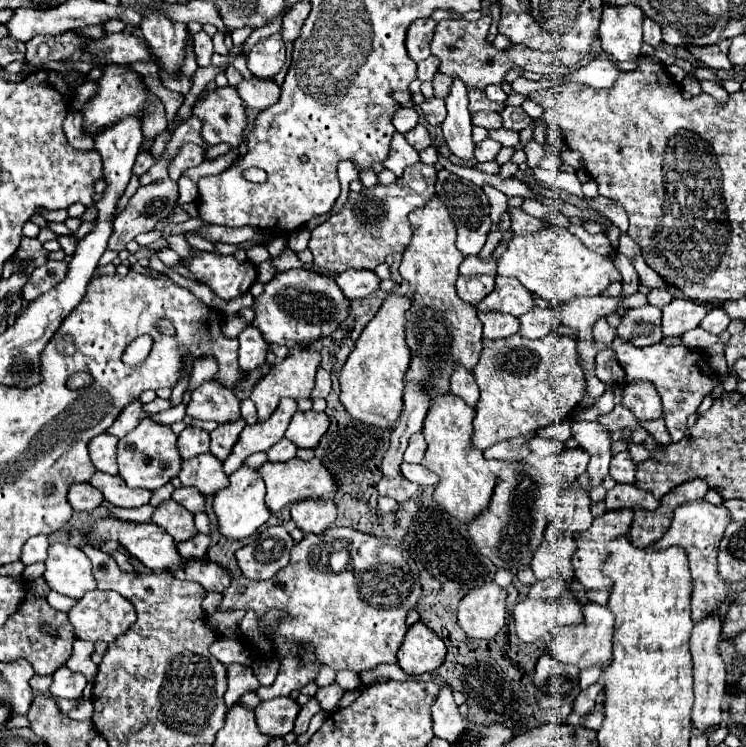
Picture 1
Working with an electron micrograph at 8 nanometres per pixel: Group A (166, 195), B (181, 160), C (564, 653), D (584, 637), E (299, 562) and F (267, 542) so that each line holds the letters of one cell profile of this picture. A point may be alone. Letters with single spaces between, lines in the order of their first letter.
A
B
C D
E
F

